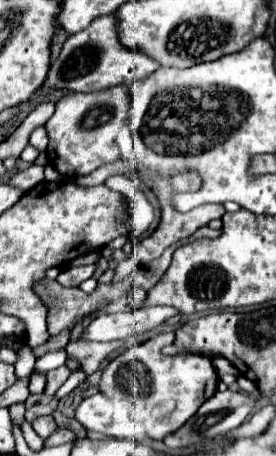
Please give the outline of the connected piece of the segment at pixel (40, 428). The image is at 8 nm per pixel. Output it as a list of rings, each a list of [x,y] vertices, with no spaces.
[[[45,415],[45,417],[35,419],[35,421],[33,421],[33,429],[35,429],[35,433],[37,433],[39,437],[47,439],[47,437],[49,437],[49,435],[51,435],[51,433],[57,429],[53,415]]]

